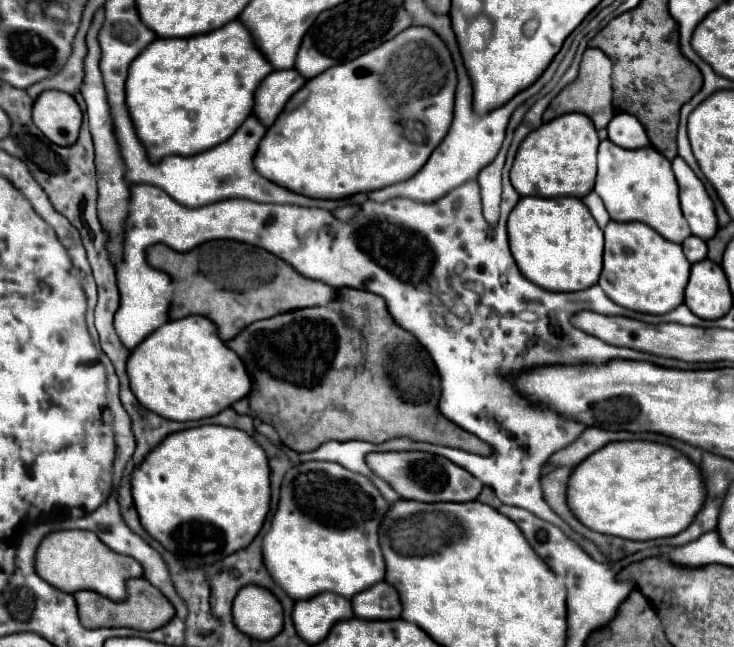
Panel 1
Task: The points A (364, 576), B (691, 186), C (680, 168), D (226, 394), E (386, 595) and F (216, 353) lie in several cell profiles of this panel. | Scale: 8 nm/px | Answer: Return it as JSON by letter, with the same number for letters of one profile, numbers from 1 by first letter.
{"A":1,"B":2,"C":2,"D":3,"E":4,"F":3}

